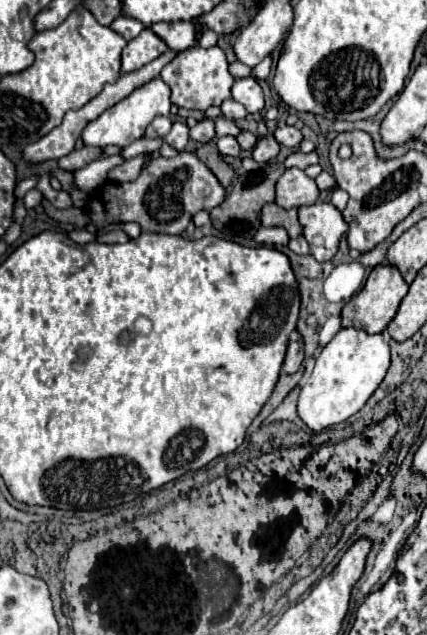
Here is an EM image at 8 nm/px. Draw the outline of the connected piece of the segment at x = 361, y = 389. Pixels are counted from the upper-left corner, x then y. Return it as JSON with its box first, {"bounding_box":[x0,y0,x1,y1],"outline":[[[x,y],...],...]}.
{"bounding_box":[299,329,389,433],"outline":[[[341,329],[317,355],[313,371],[301,381],[299,417],[315,433],[355,415],[383,381],[389,369],[389,345],[383,335],[369,335],[363,329]]]}

